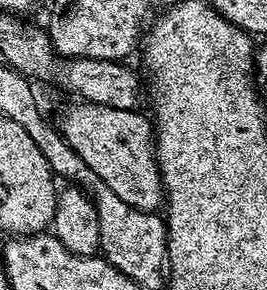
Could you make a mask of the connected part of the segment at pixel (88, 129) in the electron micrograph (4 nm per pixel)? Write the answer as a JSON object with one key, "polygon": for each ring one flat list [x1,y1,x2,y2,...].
{"polygon":[[74,102,62,116,62,137,84,158,88,170,113,192,142,212,154,212,163,203,162,182,158,179,158,161,154,159,152,124,133,108,113,108]]}

